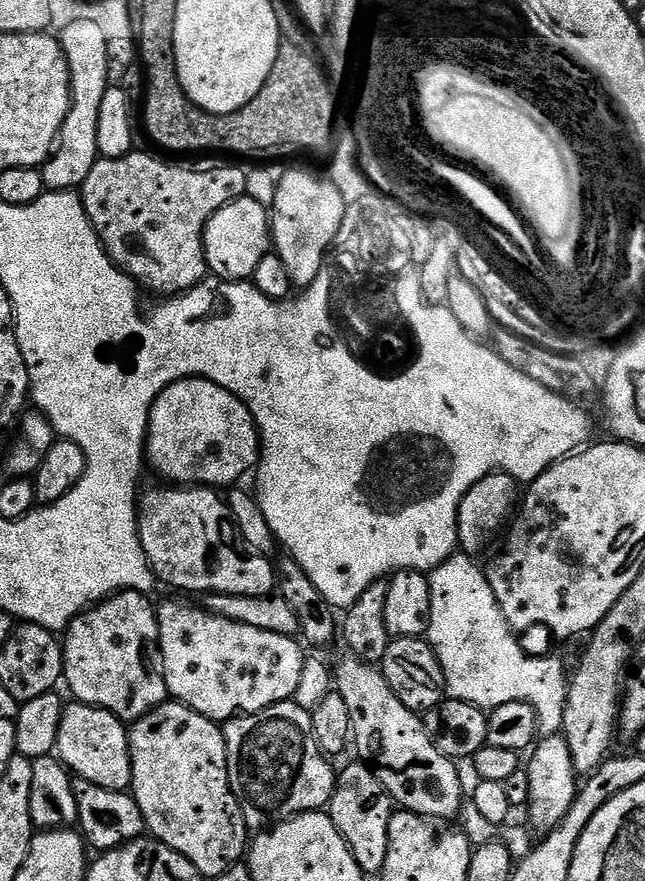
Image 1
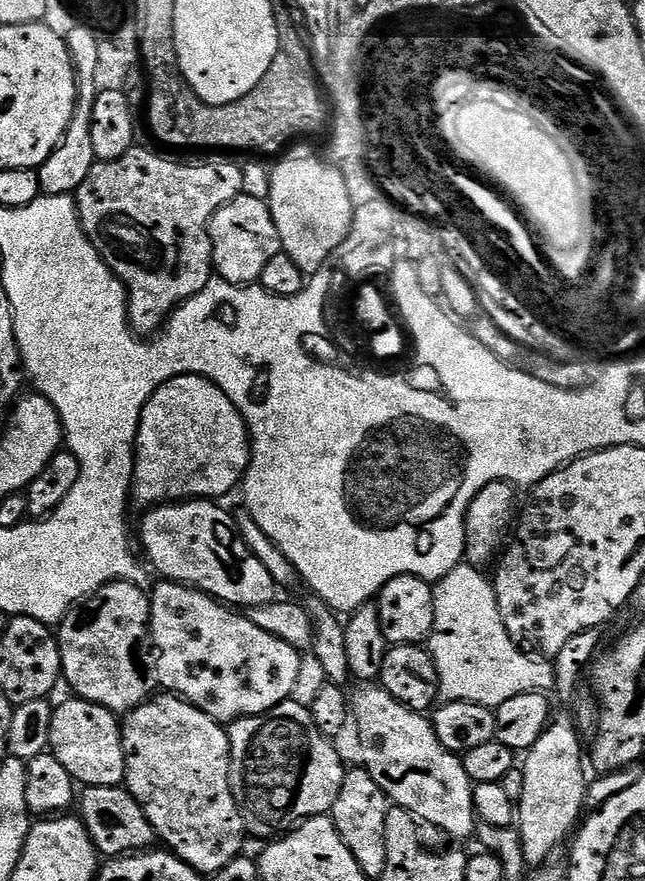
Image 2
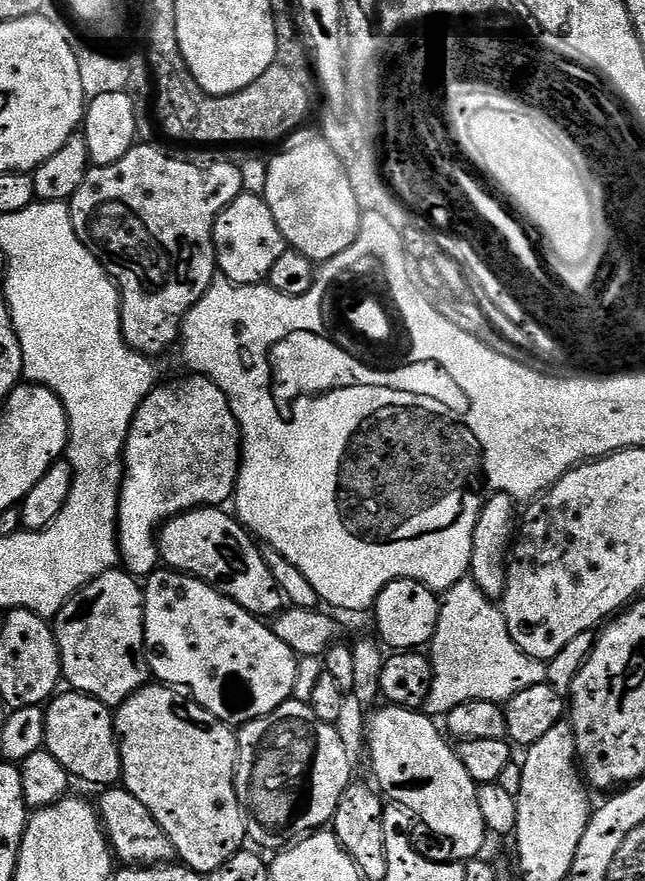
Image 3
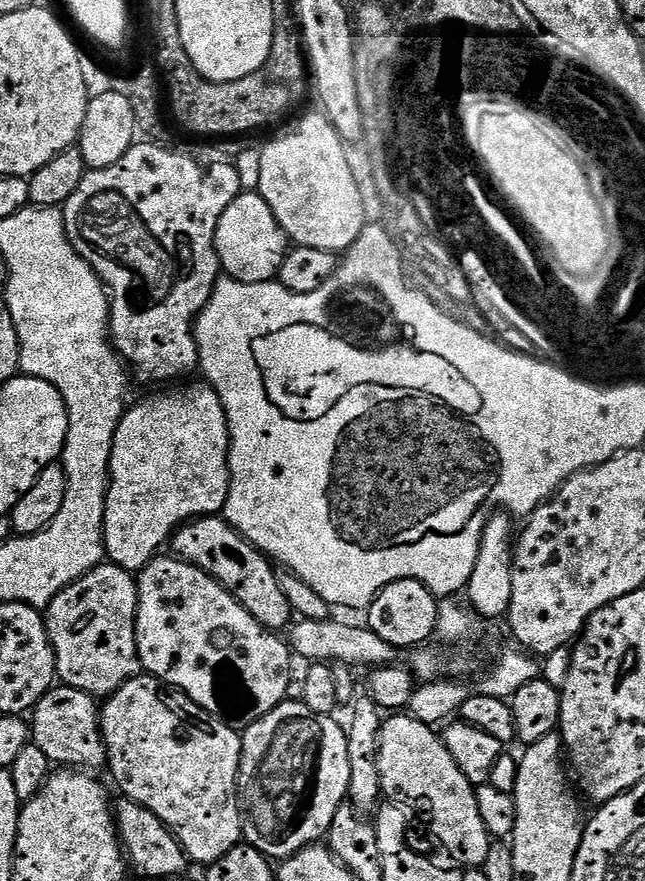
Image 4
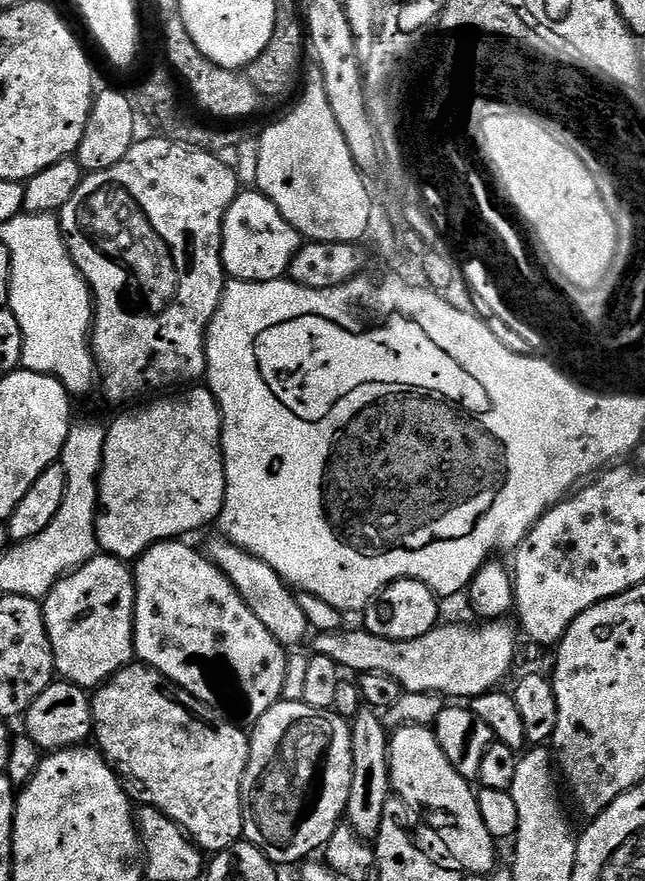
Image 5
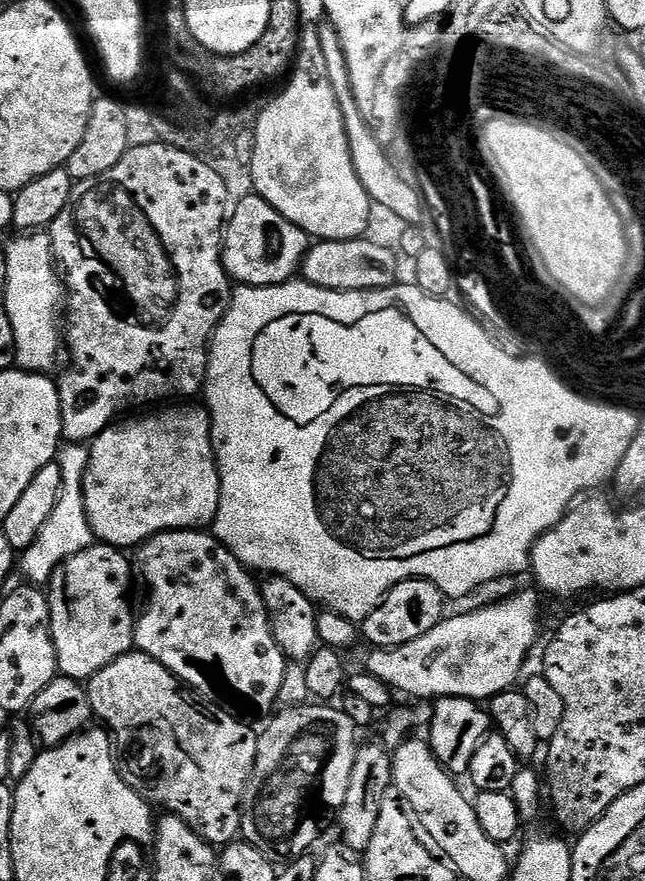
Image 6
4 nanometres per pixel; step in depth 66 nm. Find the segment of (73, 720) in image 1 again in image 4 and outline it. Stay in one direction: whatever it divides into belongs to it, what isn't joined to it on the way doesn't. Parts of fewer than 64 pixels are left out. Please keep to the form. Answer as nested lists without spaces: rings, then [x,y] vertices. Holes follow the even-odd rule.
[[[54,686],[30,713],[30,740],[56,766],[73,770],[96,770],[108,763],[108,750],[100,732],[100,708],[97,697],[77,688]]]

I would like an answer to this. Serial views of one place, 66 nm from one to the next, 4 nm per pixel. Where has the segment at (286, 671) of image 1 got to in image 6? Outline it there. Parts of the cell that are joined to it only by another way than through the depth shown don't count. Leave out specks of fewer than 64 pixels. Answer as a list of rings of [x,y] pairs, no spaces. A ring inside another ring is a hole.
[[[169,530],[160,532],[151,540],[145,540],[143,544],[139,545],[140,568],[138,564],[138,572],[139,575],[140,572],[144,575],[144,584],[148,587],[148,605],[145,606],[144,613],[139,613],[134,644],[139,651],[162,662],[162,666],[166,666],[166,670],[173,672],[180,679],[181,684],[191,688],[199,699],[211,704],[213,708],[230,714],[235,720],[256,722],[259,716],[267,717],[277,707],[278,689],[282,686],[286,667],[285,654],[276,645],[276,640],[272,636],[272,622],[260,593],[260,584],[252,581],[253,573],[241,564],[238,557],[232,553],[231,548],[221,544],[215,535],[208,533],[207,536],[206,533],[207,531],[204,530]]]

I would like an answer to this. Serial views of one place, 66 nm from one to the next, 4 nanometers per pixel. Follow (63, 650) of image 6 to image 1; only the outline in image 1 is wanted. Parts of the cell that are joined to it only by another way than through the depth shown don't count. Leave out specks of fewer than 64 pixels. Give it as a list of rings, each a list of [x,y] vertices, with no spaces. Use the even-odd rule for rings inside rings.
[[[118,592],[99,604],[85,608],[72,619],[62,640],[64,649],[63,683],[73,692],[81,704],[93,704],[105,708],[119,720],[135,722],[154,711],[169,699],[164,681],[164,669],[160,658],[160,618],[157,605],[148,601],[143,592]]]

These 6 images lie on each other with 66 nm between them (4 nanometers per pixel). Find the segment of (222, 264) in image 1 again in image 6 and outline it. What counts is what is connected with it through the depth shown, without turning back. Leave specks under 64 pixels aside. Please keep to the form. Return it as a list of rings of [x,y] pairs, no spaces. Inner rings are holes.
[[[251,194],[242,198],[238,204],[231,209],[230,215],[226,220],[224,229],[224,246],[222,255],[224,258],[224,269],[229,277],[237,285],[250,288],[269,288],[275,284],[287,284],[293,279],[292,276],[301,271],[304,263],[304,256],[307,255],[310,247],[310,237],[303,232],[294,222],[290,222],[274,206],[270,206],[260,196]]]

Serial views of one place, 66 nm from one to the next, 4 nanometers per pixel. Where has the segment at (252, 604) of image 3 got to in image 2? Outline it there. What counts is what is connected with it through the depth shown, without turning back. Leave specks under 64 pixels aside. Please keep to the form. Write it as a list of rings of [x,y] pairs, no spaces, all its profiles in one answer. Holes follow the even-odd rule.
[[[190,499],[153,507],[140,528],[147,563],[152,563],[164,580],[189,584],[229,606],[247,610],[272,603],[277,599],[278,586],[274,578],[270,578],[270,570],[254,558],[240,537],[233,513],[218,505],[210,500]]]

